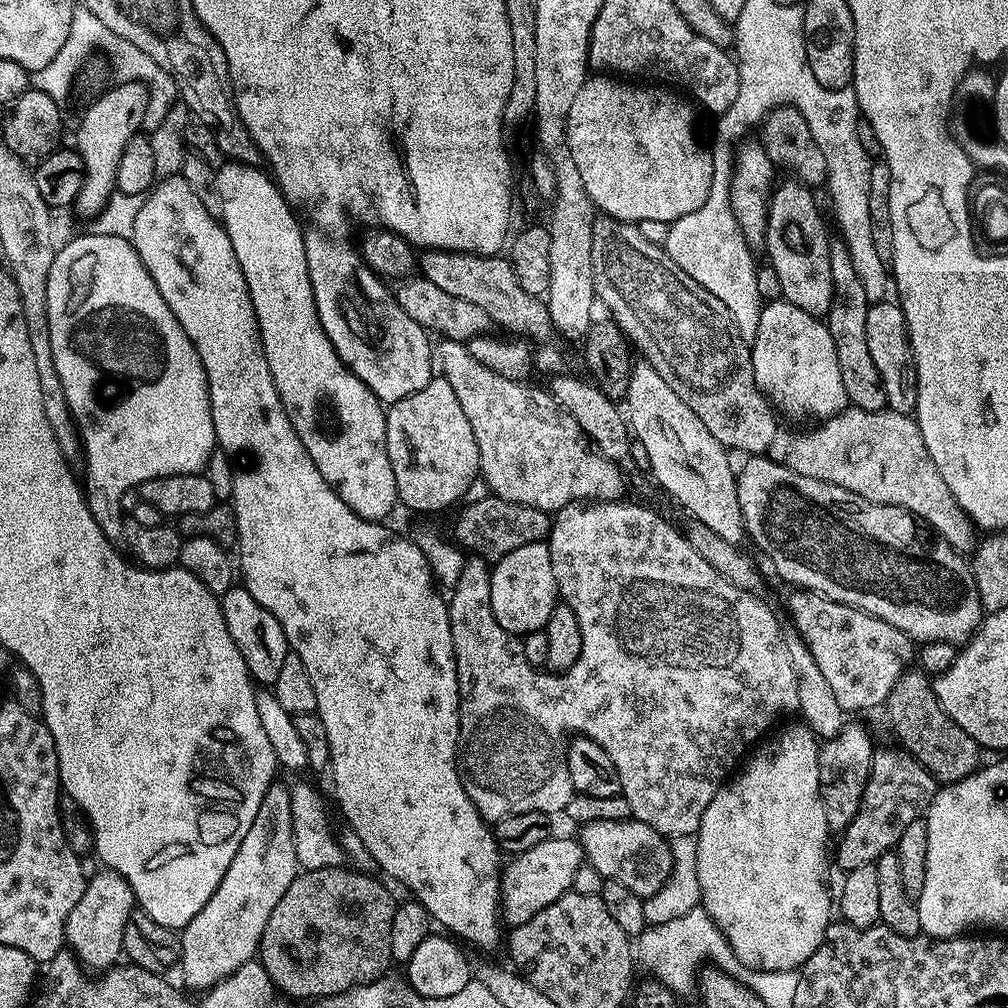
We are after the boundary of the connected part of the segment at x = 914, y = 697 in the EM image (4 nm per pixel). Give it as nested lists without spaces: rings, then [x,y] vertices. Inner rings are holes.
[[[923,671],[903,672],[890,690],[884,710],[890,722],[908,751],[919,761],[939,783],[952,783],[968,777],[981,765],[982,749],[964,730],[941,708],[938,698],[932,693],[929,677]]]

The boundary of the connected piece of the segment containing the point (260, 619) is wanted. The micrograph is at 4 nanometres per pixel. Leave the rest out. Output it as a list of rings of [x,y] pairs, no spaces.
[[[233,586],[219,597],[219,601],[226,630],[230,630],[230,638],[234,638],[234,646],[238,646],[238,654],[242,654],[253,681],[260,686],[278,682],[278,670],[282,670],[282,662],[286,662],[290,651],[278,618],[263,608],[243,586]]]

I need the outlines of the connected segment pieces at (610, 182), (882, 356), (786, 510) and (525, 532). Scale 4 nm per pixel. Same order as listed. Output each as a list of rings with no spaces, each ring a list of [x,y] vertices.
[[[608,74],[594,76],[585,79],[568,115],[570,158],[574,158],[574,166],[578,166],[582,186],[593,205],[613,220],[635,225],[642,219],[669,225],[690,214],[690,210],[698,210],[698,206],[706,202],[706,194],[710,194],[712,154],[696,137],[693,105],[683,95],[660,86],[639,88],[636,85],[639,83],[625,82]]]
[[[885,298],[873,303],[866,314],[866,343],[870,349],[870,358],[878,366],[880,381],[888,399],[888,408],[894,412],[915,413],[916,410],[916,367],[912,344],[908,341],[906,314],[899,303]]]
[[[749,455],[744,465],[739,465],[736,472],[736,490],[738,492],[738,506],[742,510],[744,519],[744,531],[749,541],[753,540],[761,548],[763,555],[768,557],[774,564],[775,575],[781,577],[791,587],[796,590],[806,592],[816,592],[819,596],[830,598],[834,602],[849,604],[855,608],[861,608],[864,612],[869,612],[872,616],[882,618],[890,622],[898,630],[902,630],[906,635],[912,637],[916,642],[927,642],[934,640],[945,640],[955,646],[963,645],[972,639],[977,628],[980,627],[981,620],[986,613],[980,604],[976,583],[972,577],[972,569],[969,561],[955,548],[949,544],[936,532],[932,531],[927,524],[921,522],[912,513],[898,504],[879,504],[870,502],[842,486],[834,486],[830,482],[822,482],[818,478],[806,478],[806,474],[798,474],[778,462],[768,459],[767,455]]]
[[[493,494],[473,504],[465,503],[463,507],[456,516],[455,543],[485,562],[500,560],[510,554],[510,550],[518,550],[518,546],[547,541],[548,534],[554,527],[553,517],[549,513],[504,501]]]

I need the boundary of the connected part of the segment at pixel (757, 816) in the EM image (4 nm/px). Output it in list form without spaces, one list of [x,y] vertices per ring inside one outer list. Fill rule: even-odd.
[[[804,722],[782,729],[777,736],[769,735],[755,749],[757,752],[747,757],[744,772],[737,771],[710,798],[700,831],[695,835],[700,904],[722,930],[737,958],[760,972],[803,968],[834,920],[834,903],[828,888],[830,829],[820,793],[820,745],[816,733]]]

